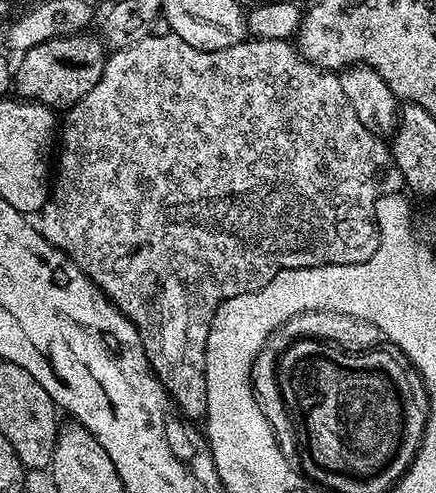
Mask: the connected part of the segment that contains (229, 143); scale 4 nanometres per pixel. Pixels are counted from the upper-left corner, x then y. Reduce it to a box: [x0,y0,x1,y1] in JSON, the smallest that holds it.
[38,34,405,418]

